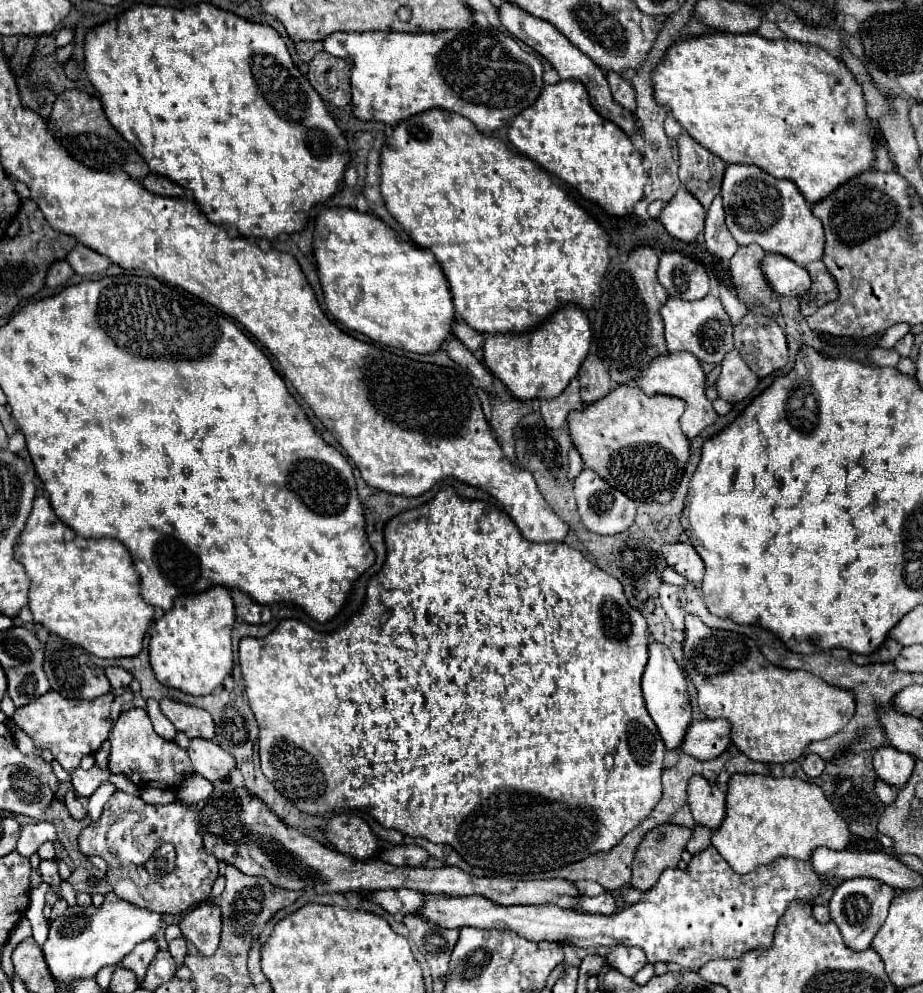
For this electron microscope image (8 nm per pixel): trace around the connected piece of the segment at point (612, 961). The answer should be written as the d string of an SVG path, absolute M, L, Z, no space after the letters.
M617 945L617 947L607 955L607 963L609 963L613 969L617 969L619 973L623 973L625 977L633 977L639 969L643 969L643 967L647 965L647 957L645 957L643 949Z

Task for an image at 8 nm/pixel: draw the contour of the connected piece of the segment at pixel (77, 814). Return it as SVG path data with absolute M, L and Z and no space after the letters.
M71 793L67 795L67 809L75 819L85 819L87 817L87 809L81 805L81 801L77 801Z

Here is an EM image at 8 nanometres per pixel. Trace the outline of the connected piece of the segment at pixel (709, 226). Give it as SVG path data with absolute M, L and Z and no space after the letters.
M721 195L713 199L713 203L707 209L705 219L705 245L707 251L721 263L727 265L733 253L737 251L737 241L731 237L727 225L725 225L725 209L721 203Z

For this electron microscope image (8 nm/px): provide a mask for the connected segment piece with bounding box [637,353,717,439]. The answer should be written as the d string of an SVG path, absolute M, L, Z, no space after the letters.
M671 353L671 355L665 355L665 357L657 357L641 373L637 385L647 395L671 395L671 397L679 397L687 403L687 409L681 417L681 429L689 439L697 437L705 427L709 427L717 421L717 413L713 409L713 403L705 395L707 377L703 373L703 367L697 361L697 357L693 357L689 353Z

